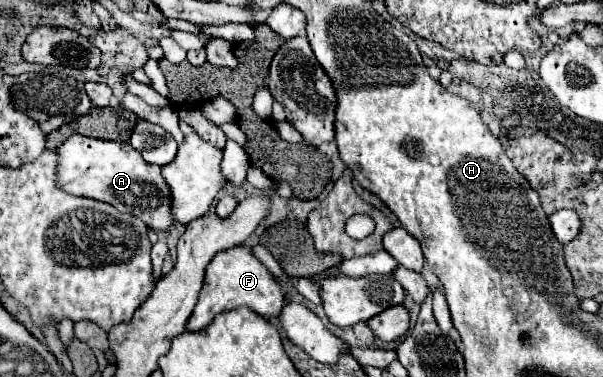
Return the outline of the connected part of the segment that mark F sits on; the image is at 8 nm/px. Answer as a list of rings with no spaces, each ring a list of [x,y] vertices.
[[[235,246],[235,248],[219,252],[209,262],[207,272],[205,272],[205,282],[203,282],[203,288],[199,292],[197,306],[187,322],[187,330],[189,332],[207,330],[217,314],[239,308],[239,306],[247,306],[253,312],[257,312],[259,316],[271,318],[271,316],[277,316],[281,312],[283,300],[285,298],[283,298],[279,286],[273,282],[269,270],[251,254],[251,248]]]

